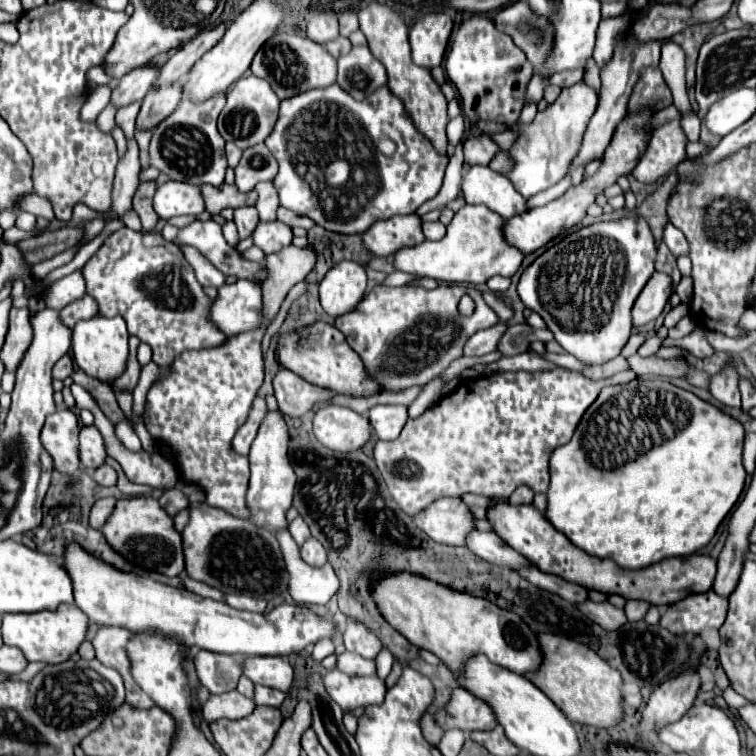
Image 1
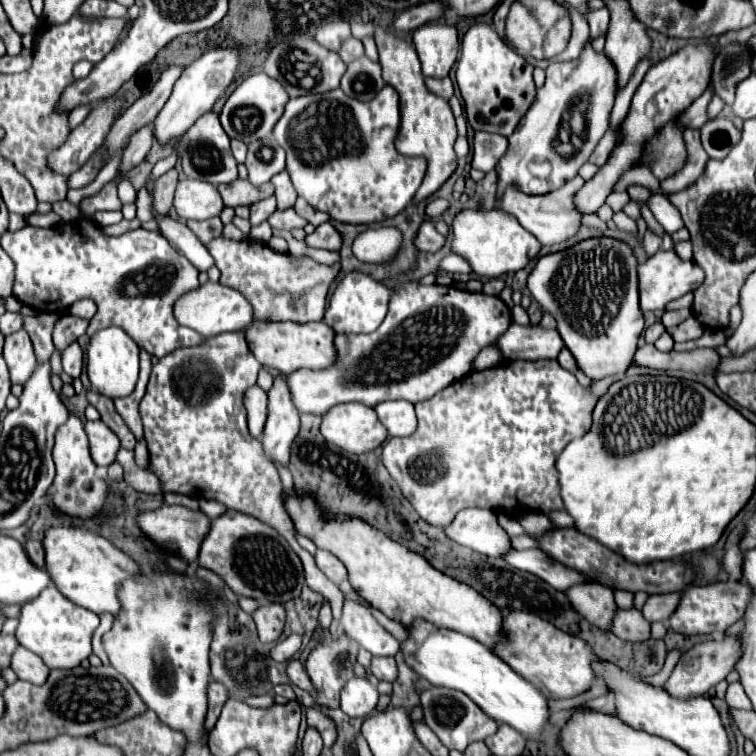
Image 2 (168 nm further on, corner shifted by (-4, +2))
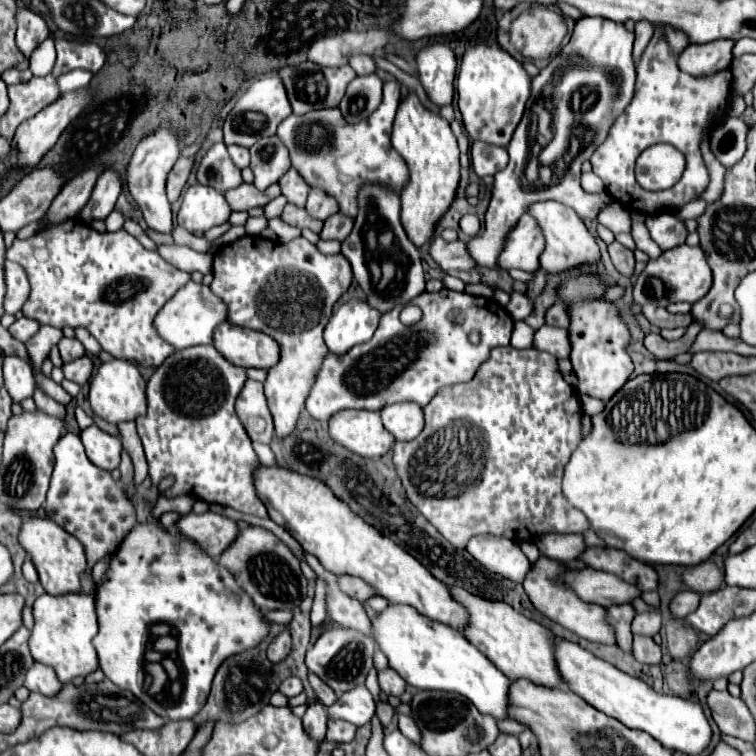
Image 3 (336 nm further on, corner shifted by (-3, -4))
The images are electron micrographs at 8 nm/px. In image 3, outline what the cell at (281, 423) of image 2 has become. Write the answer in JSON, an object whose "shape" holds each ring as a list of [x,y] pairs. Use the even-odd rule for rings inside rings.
{"shape":[[[246,235],[214,253],[214,281],[210,289],[228,303],[228,319],[238,327],[248,327],[272,335],[282,349],[280,363],[268,371],[264,393],[274,417],[278,439],[292,435],[298,415],[304,409],[312,375],[320,367],[328,347],[322,331],[332,315],[334,303],[350,287],[352,269],[344,255],[322,255],[308,239],[298,237],[290,243],[278,243]],[[276,275],[276,287],[266,287]]]}

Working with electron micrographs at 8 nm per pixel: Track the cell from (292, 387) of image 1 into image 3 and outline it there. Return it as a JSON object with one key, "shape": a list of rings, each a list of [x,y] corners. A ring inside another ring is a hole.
{"shape":[[[442,289],[442,291],[436,291],[436,293],[424,291],[416,299],[412,299],[410,303],[418,305],[422,309],[422,319],[418,323],[410,325],[410,329],[406,325],[402,325],[402,321],[398,319],[402,307],[394,307],[388,313],[382,315],[378,331],[374,333],[374,337],[370,341],[354,345],[344,355],[328,353],[324,357],[324,363],[318,369],[314,385],[312,385],[310,395],[306,399],[306,411],[314,419],[328,421],[334,413],[338,413],[342,409],[380,411],[386,405],[402,403],[402,401],[414,401],[420,407],[424,407],[424,405],[430,403],[430,399],[442,387],[450,387],[450,385],[456,385],[456,383],[470,381],[472,375],[476,373],[476,369],[488,359],[492,347],[510,345],[514,319],[510,317],[508,311],[506,311],[506,317],[504,317],[504,309],[494,299]],[[472,331],[476,331],[480,335],[480,343],[476,343],[476,345],[470,341]]]}

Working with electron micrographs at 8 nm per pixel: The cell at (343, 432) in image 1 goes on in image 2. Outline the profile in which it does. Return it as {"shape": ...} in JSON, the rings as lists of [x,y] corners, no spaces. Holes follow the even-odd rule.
{"shape":[[[343,403],[329,409],[323,417],[321,435],[349,453],[365,453],[377,449],[387,439],[387,429],[375,409],[363,403]]]}

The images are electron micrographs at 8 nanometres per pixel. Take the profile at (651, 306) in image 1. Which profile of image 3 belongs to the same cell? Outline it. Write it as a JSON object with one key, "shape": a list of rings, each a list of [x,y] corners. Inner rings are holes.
{"shape":[[[680,245],[670,251],[664,251],[658,259],[650,259],[646,269],[638,275],[632,293],[634,293],[634,303],[638,305],[666,307],[678,301],[696,303],[708,293],[710,285],[712,285],[712,271],[704,259],[704,251],[700,251],[700,247]]]}

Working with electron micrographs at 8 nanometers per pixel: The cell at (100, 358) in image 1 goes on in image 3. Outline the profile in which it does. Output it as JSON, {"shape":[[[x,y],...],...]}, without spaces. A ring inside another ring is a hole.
{"shape":[[[114,357],[110,361],[102,361],[90,379],[88,401],[94,415],[102,417],[106,423],[118,425],[122,421],[134,421],[146,411],[146,381],[142,379],[138,367],[128,359]]]}

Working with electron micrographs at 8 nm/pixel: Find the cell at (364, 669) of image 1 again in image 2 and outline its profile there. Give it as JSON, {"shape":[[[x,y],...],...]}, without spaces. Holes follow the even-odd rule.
{"shape":[[[373,657],[371,661],[371,673],[379,681],[389,681],[393,683],[397,679],[397,665],[393,657]]]}

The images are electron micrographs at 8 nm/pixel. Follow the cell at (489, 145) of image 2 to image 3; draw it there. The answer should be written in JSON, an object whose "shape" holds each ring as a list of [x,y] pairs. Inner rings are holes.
{"shape":[[[474,141],[470,153],[472,153],[472,167],[478,177],[494,175],[508,163],[508,151],[504,147],[490,145],[484,141]]]}

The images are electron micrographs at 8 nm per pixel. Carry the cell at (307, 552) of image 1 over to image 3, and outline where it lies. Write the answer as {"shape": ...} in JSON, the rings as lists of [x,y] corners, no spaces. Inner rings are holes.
{"shape":[[[338,575],[338,587],[340,587],[340,591],[344,591],[360,601],[376,595],[376,589],[372,589],[372,585],[364,583],[362,579],[352,577],[352,575]]]}

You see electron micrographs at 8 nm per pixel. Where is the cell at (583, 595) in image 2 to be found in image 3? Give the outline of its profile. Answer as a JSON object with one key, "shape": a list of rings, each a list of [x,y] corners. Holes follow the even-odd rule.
{"shape":[[[624,603],[624,605],[612,605],[608,607],[608,617],[606,621],[612,625],[614,635],[616,635],[616,643],[630,653],[632,647],[632,633],[630,633],[630,623],[634,619],[634,609],[632,605]]]}

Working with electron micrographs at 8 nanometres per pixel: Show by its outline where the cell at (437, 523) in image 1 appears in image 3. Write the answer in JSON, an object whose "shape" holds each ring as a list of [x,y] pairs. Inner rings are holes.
{"shape":[[[476,535],[466,543],[466,549],[478,563],[484,563],[488,571],[504,575],[506,579],[522,583],[526,573],[530,571],[528,557],[512,539],[496,535]]]}

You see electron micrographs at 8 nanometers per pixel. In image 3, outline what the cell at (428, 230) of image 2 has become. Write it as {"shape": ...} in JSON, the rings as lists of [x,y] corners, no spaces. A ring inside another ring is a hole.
{"shape":[[[436,237],[430,243],[430,257],[446,271],[460,271],[460,269],[472,269],[476,263],[468,257],[466,253],[466,243],[464,241],[444,241],[442,237]]]}

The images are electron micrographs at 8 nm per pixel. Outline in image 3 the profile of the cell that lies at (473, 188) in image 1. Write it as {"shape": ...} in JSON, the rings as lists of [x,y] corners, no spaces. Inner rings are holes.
{"shape":[[[540,201],[528,207],[528,215],[532,215],[546,239],[546,247],[540,255],[540,265],[552,273],[564,271],[568,267],[574,265],[582,265],[582,263],[596,263],[600,257],[598,245],[594,241],[594,237],[588,233],[584,221],[576,215],[576,211],[572,211],[570,207],[566,207],[564,203],[558,201]]]}

